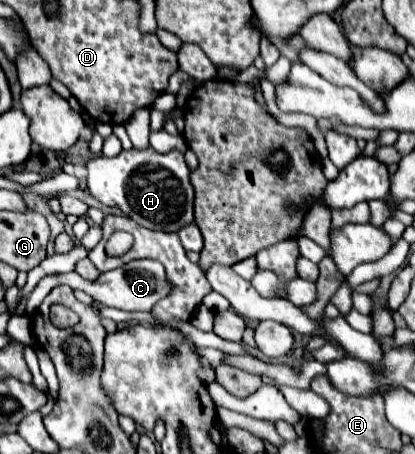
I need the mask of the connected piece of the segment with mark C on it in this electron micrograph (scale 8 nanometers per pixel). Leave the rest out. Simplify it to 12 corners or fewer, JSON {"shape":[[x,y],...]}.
{"shape":[[155,260],[81,280],[49,274],[27,300],[31,316],[55,286],[87,292],[101,306],[149,312],[169,294]]}

